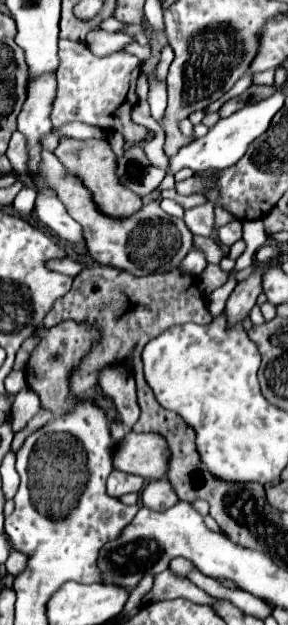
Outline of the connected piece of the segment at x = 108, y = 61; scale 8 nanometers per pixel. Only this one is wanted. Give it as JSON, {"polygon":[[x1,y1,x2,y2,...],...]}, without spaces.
{"polygon":[[60,40,60,68,56,72,58,88,52,102,50,120,54,128,70,122,82,122,104,130,118,130,128,144,140,144,148,140,148,130,134,124,130,118,132,108,138,102,136,80,140,76,142,62,128,52,114,52,104,58,96,58,82,42]]}

